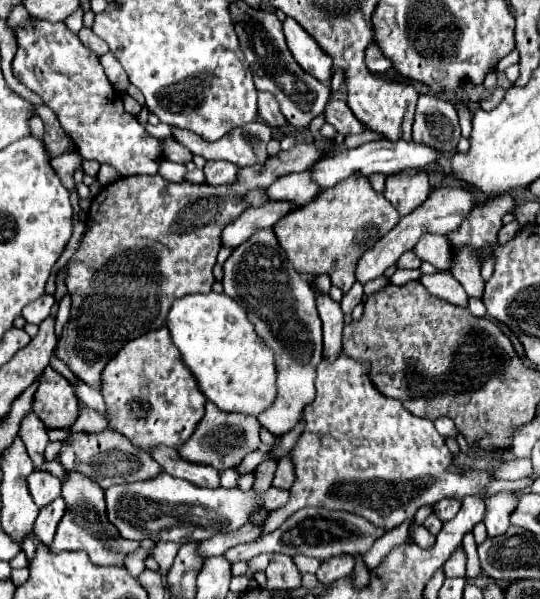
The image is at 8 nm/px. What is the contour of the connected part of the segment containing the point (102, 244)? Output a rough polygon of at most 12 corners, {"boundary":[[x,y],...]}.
{"boundary":[[302,142],[234,184],[126,176],[66,264],[56,356],[88,386],[170,304],[210,292],[242,196]]}

